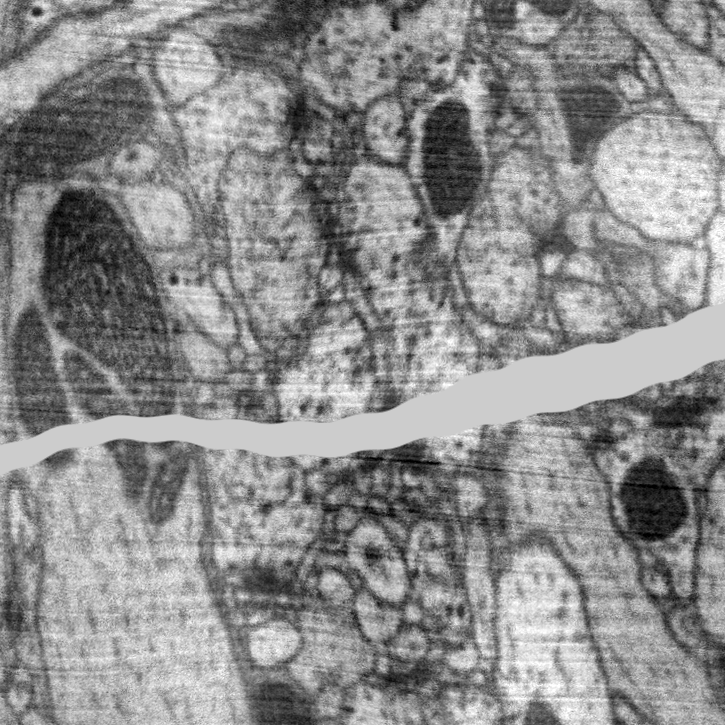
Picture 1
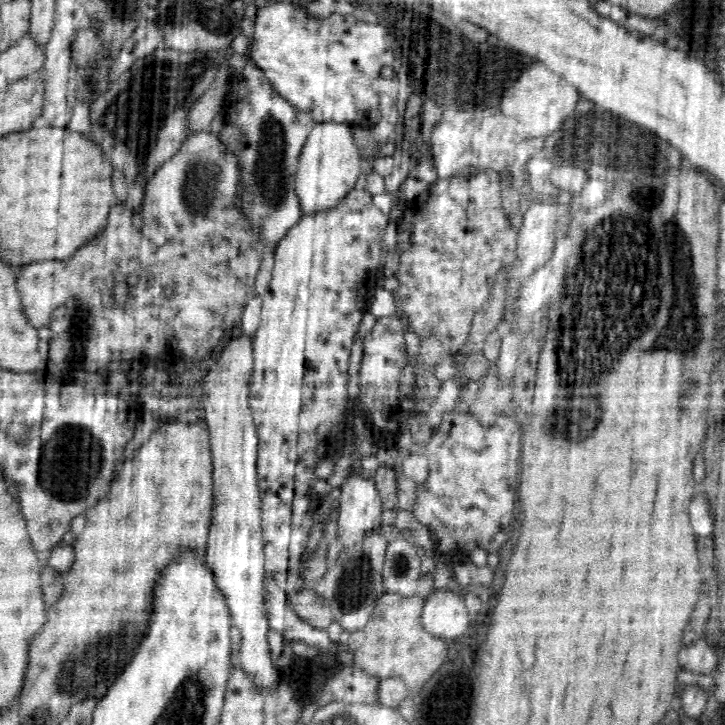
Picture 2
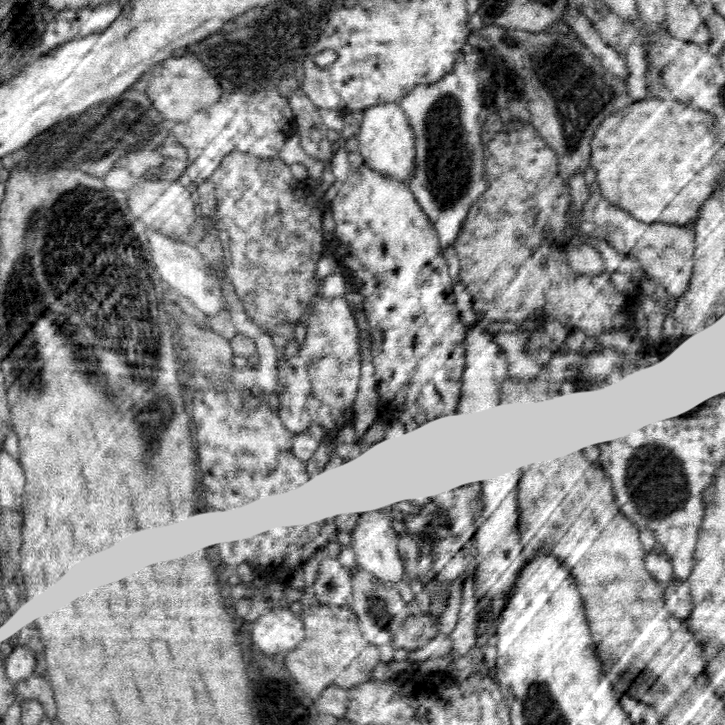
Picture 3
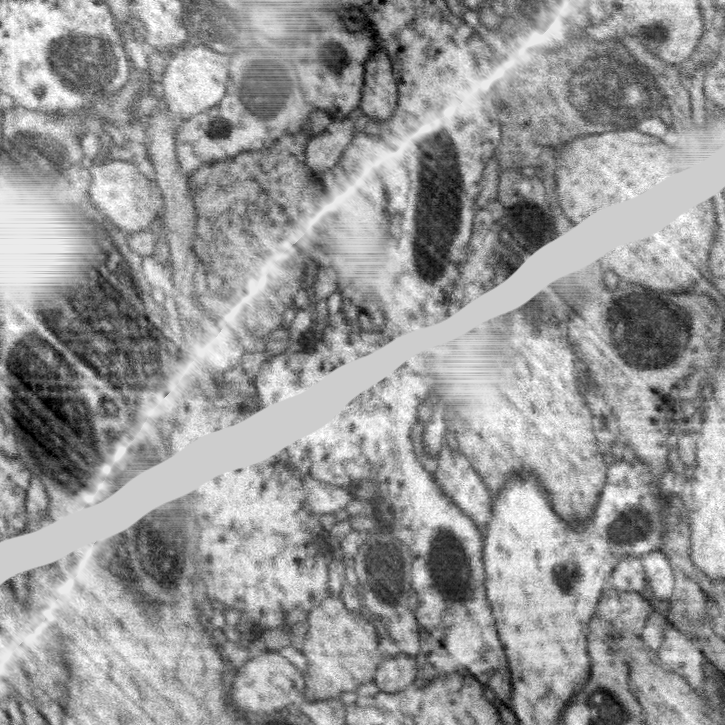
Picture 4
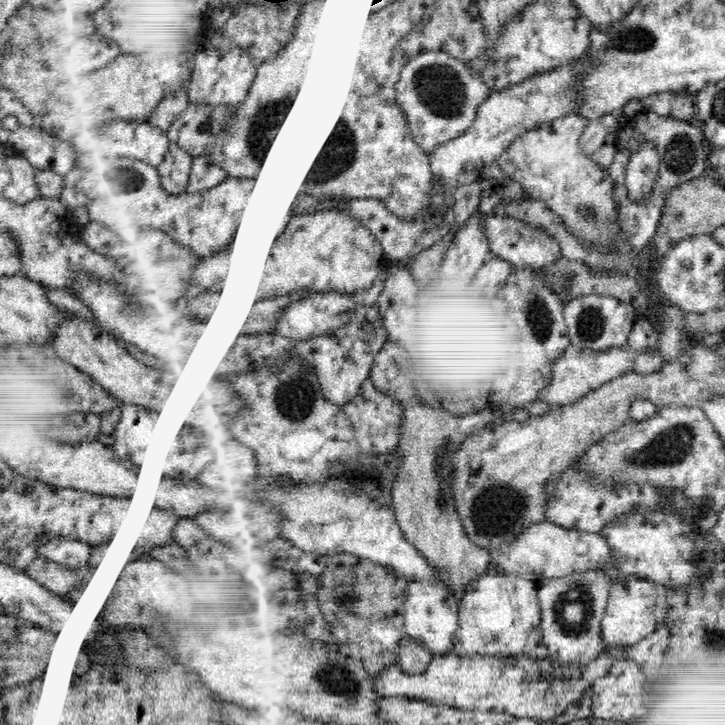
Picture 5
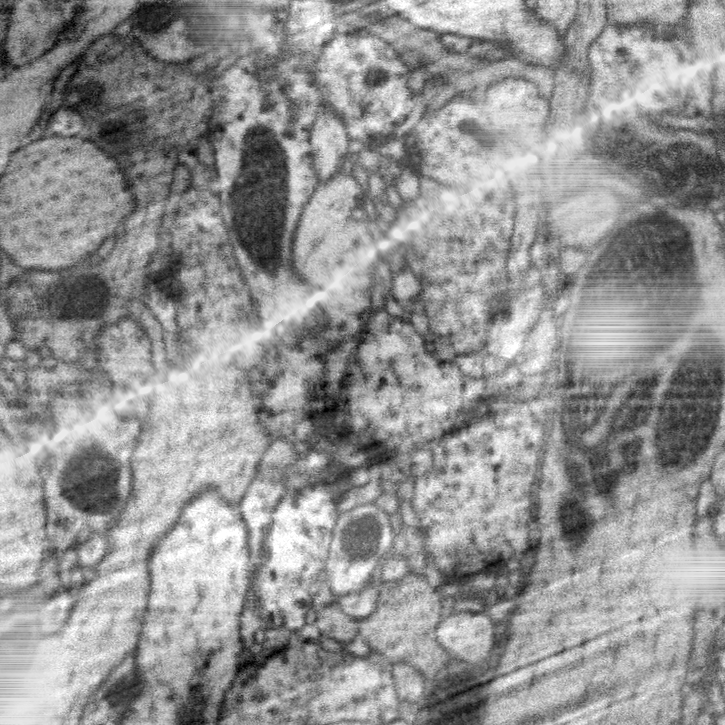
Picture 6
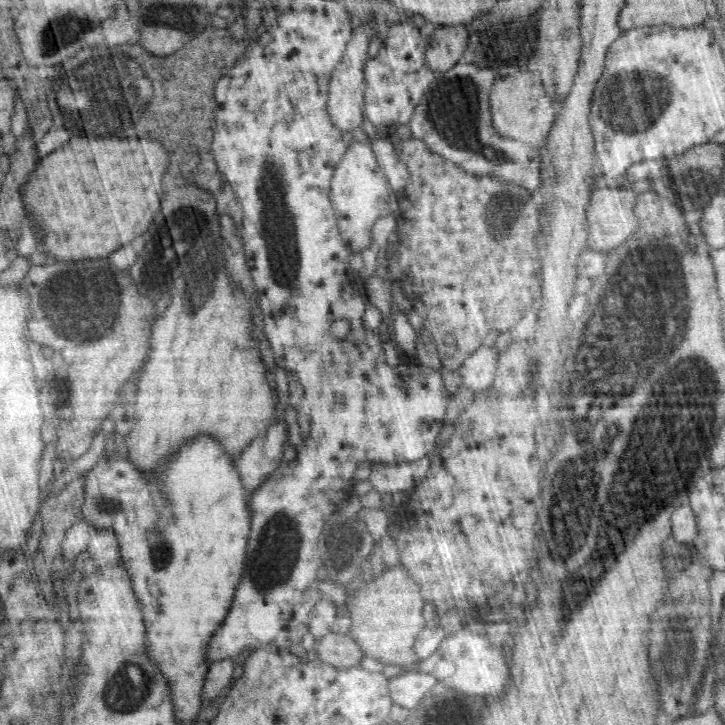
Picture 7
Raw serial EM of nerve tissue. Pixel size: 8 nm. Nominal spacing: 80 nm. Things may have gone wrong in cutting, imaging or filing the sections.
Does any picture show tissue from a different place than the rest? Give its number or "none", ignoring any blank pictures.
5

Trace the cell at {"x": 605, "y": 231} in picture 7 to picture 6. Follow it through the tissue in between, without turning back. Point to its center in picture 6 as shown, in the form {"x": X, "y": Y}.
{"x": 579, "y": 223}

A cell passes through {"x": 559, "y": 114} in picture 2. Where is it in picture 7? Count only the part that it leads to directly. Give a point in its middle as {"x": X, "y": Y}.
{"x": 521, "y": 109}

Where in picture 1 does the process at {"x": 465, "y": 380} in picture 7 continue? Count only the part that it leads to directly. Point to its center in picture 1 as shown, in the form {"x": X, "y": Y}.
{"x": 187, "y": 289}

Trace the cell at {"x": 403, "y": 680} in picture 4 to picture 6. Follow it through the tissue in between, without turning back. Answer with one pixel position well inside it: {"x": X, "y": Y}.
{"x": 335, "y": 625}

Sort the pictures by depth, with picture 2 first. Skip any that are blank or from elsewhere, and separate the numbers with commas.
2, 3, 1, 6, 4, 7

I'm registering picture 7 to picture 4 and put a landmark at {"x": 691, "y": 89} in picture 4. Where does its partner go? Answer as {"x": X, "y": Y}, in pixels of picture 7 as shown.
{"x": 23, "y": 90}

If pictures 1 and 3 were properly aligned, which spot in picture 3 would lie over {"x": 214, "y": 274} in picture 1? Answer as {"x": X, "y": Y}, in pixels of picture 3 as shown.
{"x": 206, "y": 255}

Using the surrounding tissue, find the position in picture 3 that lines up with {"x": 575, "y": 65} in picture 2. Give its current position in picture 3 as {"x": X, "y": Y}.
{"x": 145, "y": 55}

